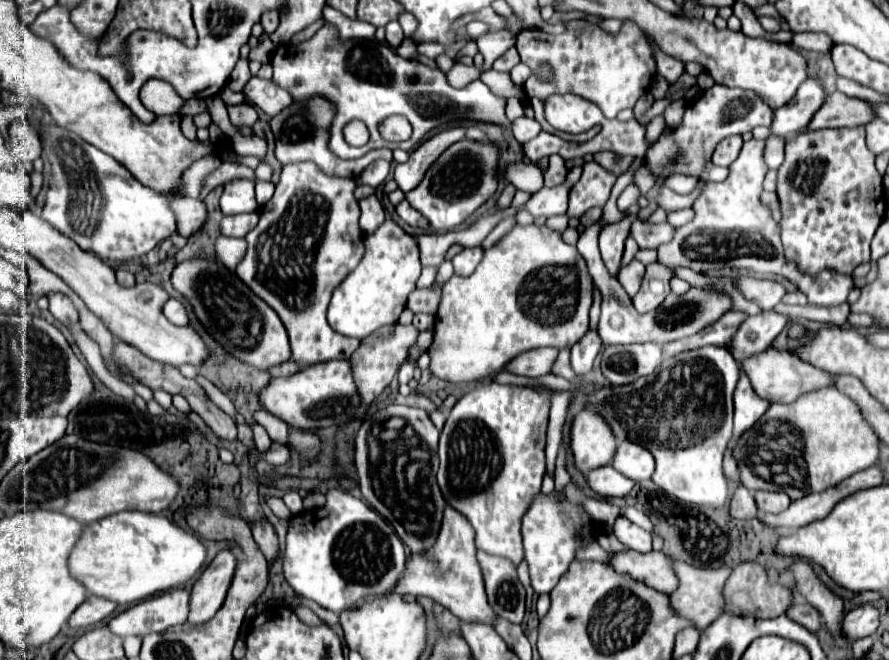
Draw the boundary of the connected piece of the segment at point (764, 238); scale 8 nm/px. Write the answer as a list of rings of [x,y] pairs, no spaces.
[[[751,138],[743,144],[739,158],[729,166],[729,178],[725,182],[707,182],[703,194],[695,202],[695,218],[675,230],[675,238],[659,248],[659,262],[667,266],[687,266],[695,272],[717,272],[723,268],[745,268],[757,274],[781,274],[797,284],[813,306],[837,306],[847,300],[853,288],[851,276],[833,274],[825,270],[817,278],[801,274],[797,266],[785,262],[785,250],[781,246],[781,226],[773,220],[771,210],[761,202],[763,180],[767,176],[767,164],[763,160],[765,140]]]

